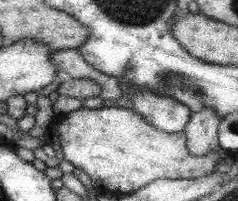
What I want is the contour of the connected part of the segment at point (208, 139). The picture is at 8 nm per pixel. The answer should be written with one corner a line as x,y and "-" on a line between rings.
207,106
197,113
191,112
190,121
182,131
186,135
187,152
201,156
214,151
218,146
217,130
220,119
213,108

